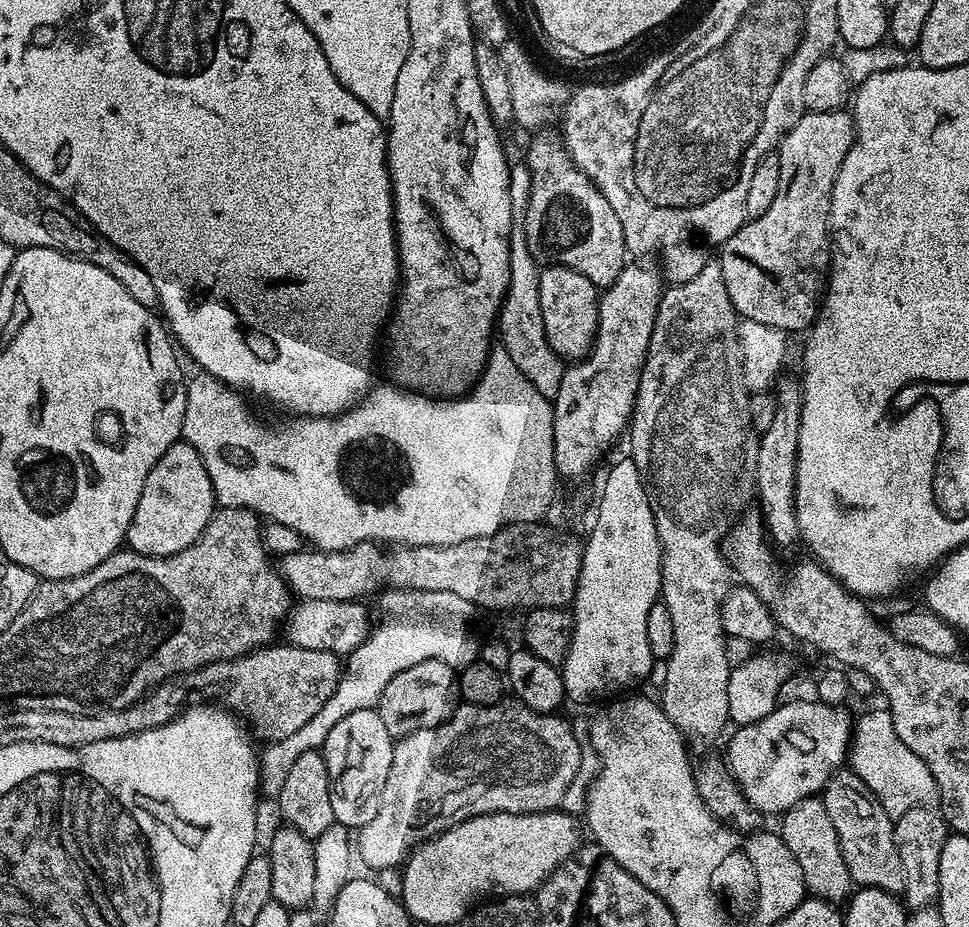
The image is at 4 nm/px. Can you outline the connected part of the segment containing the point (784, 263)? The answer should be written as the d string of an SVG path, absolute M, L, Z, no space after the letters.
M805 111L778 145L782 175L778 178L778 194L770 210L748 220L718 249L718 263L730 302L745 320L762 322L762 326L777 328L789 334L803 333L816 321L822 297L826 291L832 262L832 191L838 170L856 140L856 122L851 111Z

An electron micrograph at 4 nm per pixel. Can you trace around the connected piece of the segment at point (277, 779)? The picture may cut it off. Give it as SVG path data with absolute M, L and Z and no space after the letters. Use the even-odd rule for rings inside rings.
M390 588L379 593L380 612L384 621L373 627L361 644L349 652L343 665L340 681L330 698L326 698L322 710L314 714L298 734L271 741L265 752L258 756L260 765L259 791L272 798L279 797L286 783L286 774L295 760L306 754L306 750L323 749L326 734L354 710L376 708L382 698L382 690L390 683L394 674L418 666L418 662L441 660L446 666L457 670L477 663L478 657L486 666L494 666L501 674L507 673L510 654L513 649L504 640L488 640L481 646L474 633L468 629L468 615L474 612L473 605L467 604L458 594L449 592L423 592L410 588ZM480 652L480 656L478 655Z

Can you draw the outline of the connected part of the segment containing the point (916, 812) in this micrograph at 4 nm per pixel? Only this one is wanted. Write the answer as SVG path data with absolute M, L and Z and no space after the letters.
M936 808L906 810L906 814L895 817L892 829L894 846L898 846L898 858L902 858L903 903L912 910L927 908L938 897L938 862L942 858L942 846L949 838L950 829Z

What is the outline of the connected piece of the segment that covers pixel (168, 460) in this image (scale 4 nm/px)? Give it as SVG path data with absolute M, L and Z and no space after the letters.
M183 442L171 444L166 454L154 462L154 470L146 474L134 518L128 527L127 547L147 556L178 554L178 550L186 550L186 546L193 544L202 530L206 530L217 508L210 474L206 474L198 450Z

